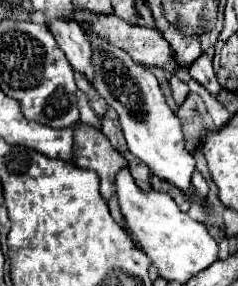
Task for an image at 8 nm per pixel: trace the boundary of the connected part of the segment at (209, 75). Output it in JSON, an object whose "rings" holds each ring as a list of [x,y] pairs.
{"rings":[[[201,54],[187,70],[189,70],[193,80],[197,80],[201,86],[205,86],[211,92],[211,96],[217,96],[221,86],[219,86],[217,78],[215,78],[215,70],[213,70],[209,54]]]}

